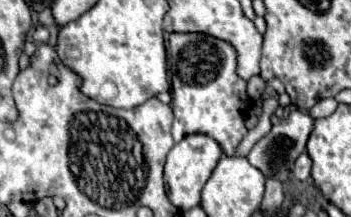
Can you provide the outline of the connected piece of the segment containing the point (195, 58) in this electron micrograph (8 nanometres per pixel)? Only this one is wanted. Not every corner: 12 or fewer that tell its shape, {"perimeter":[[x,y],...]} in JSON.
{"perimeter":[[171,34],[171,108],[233,156],[245,80],[229,42]]}

